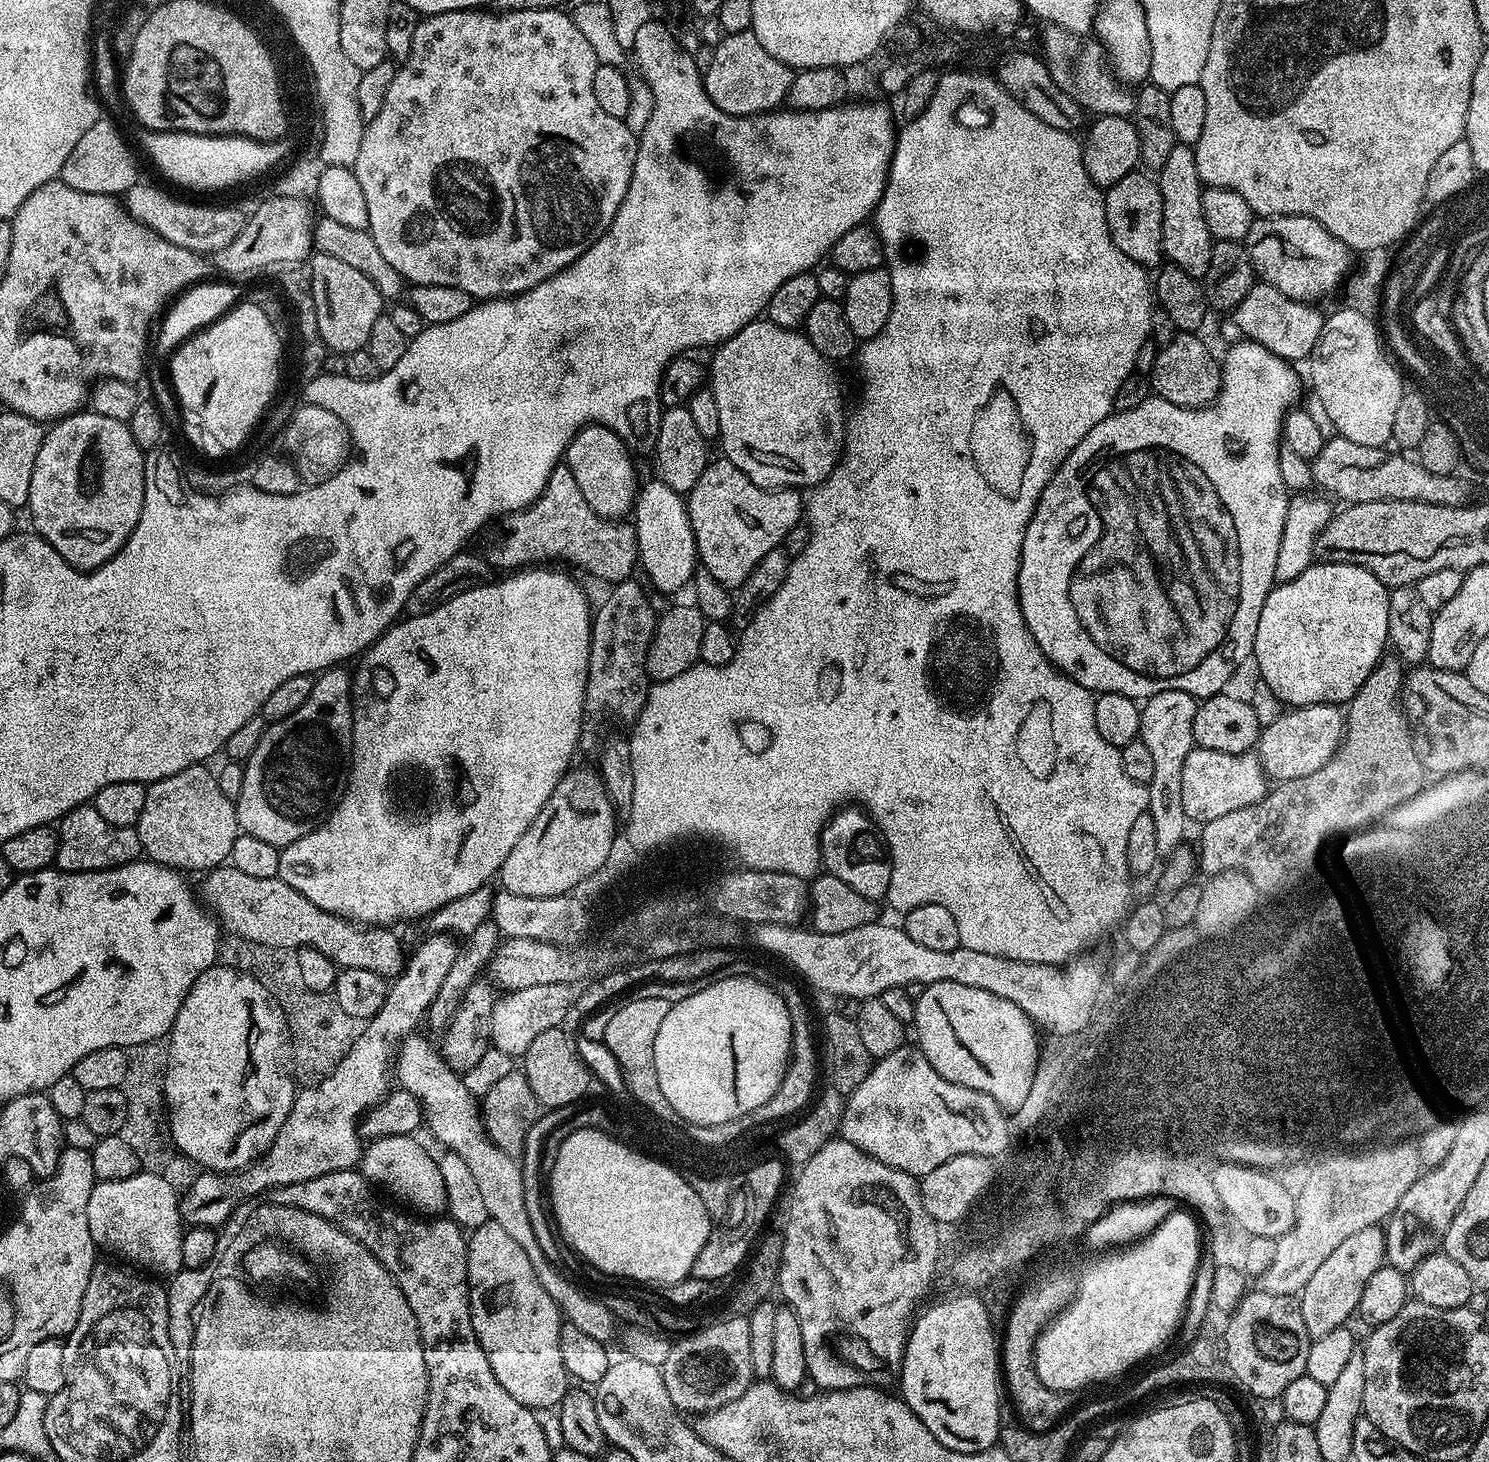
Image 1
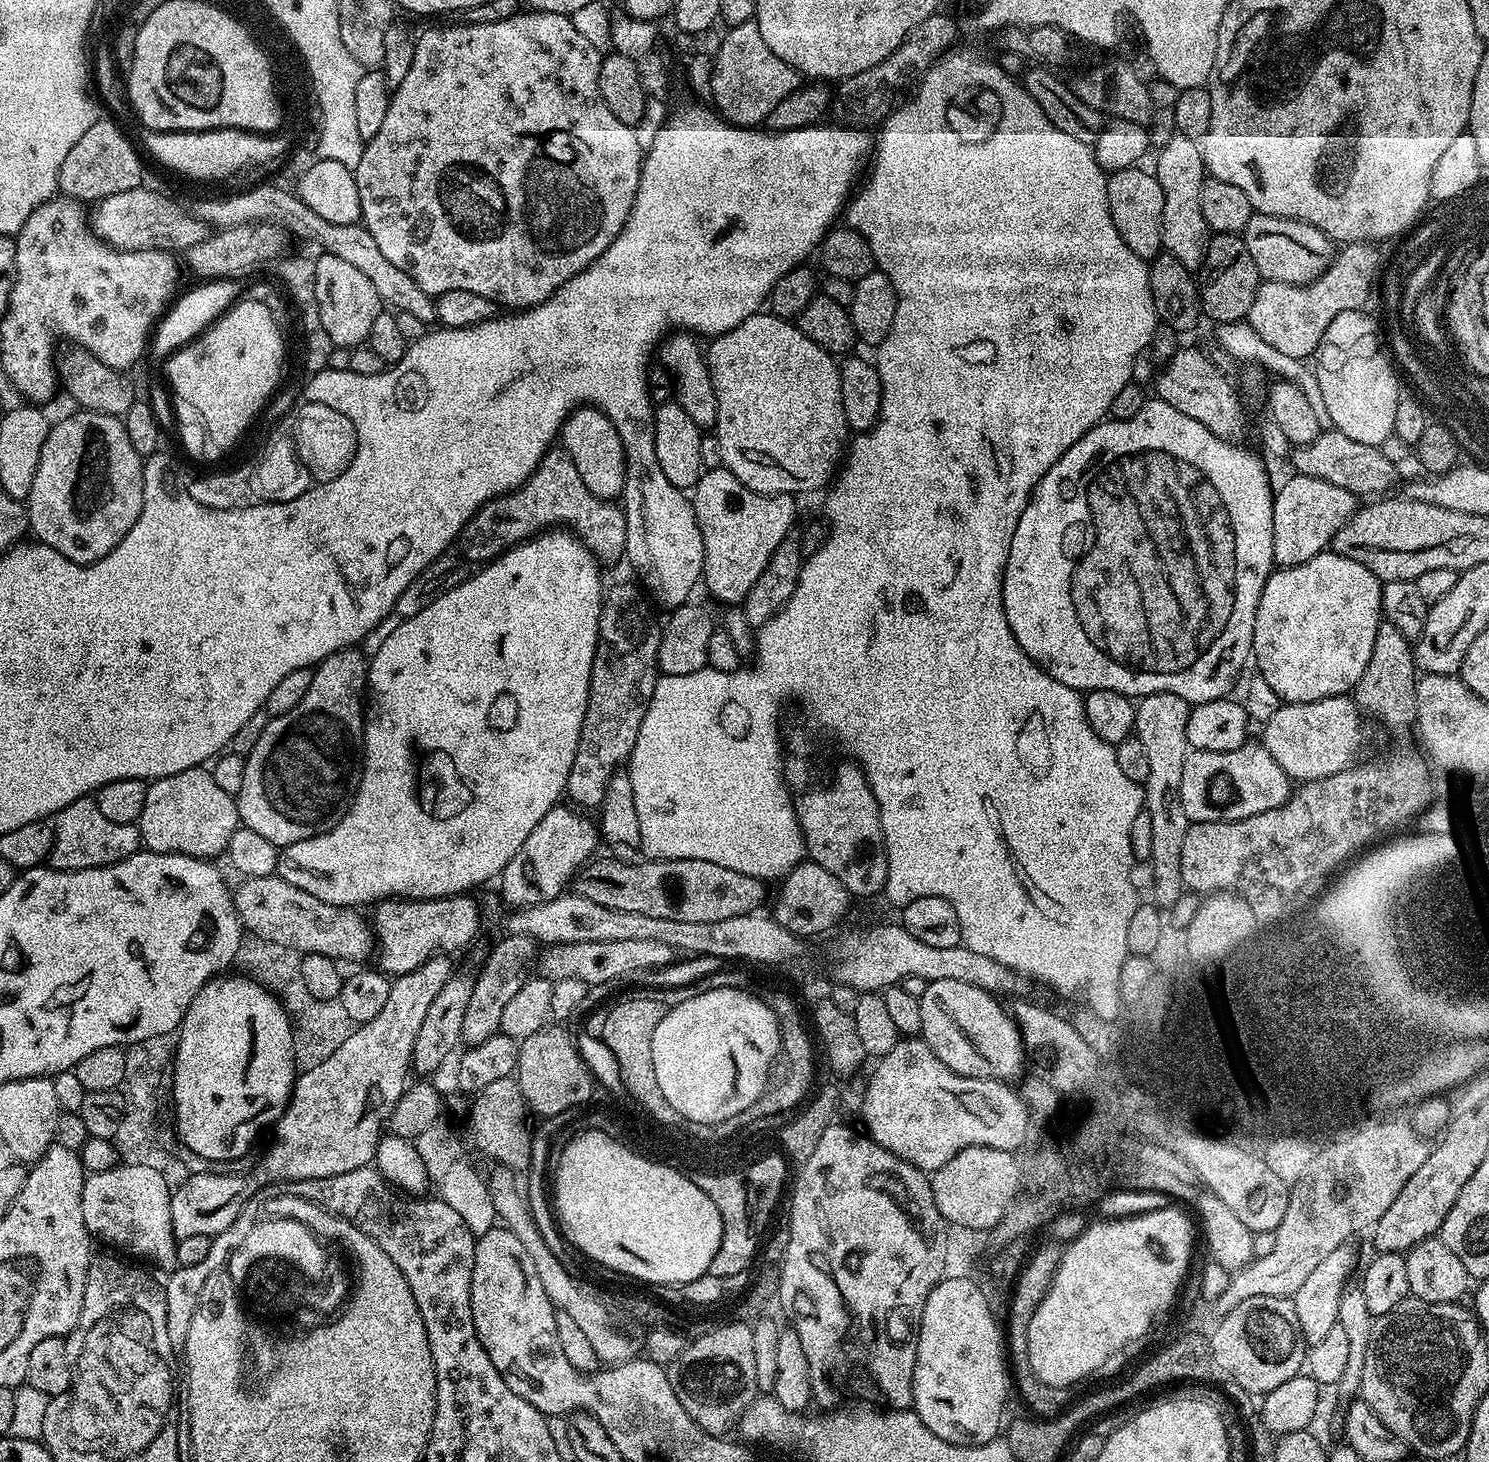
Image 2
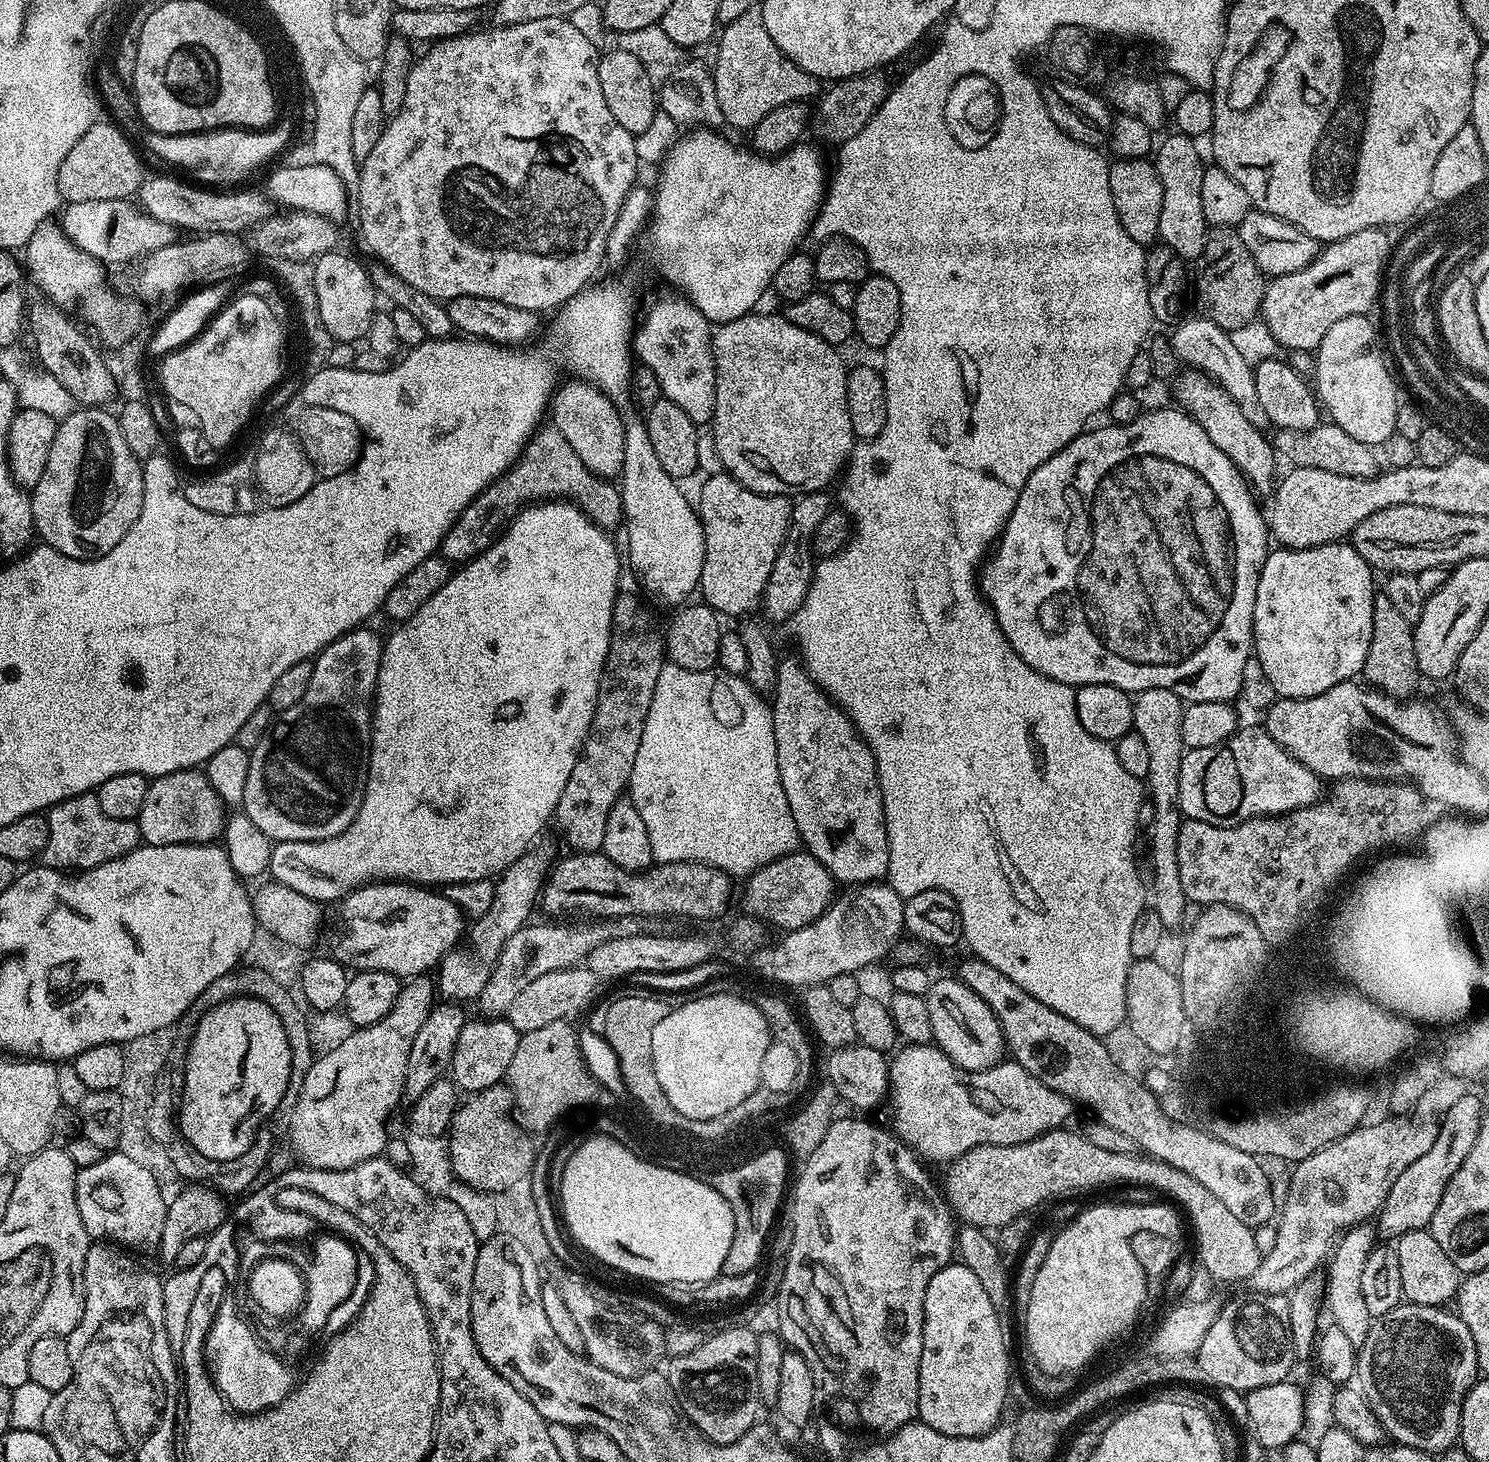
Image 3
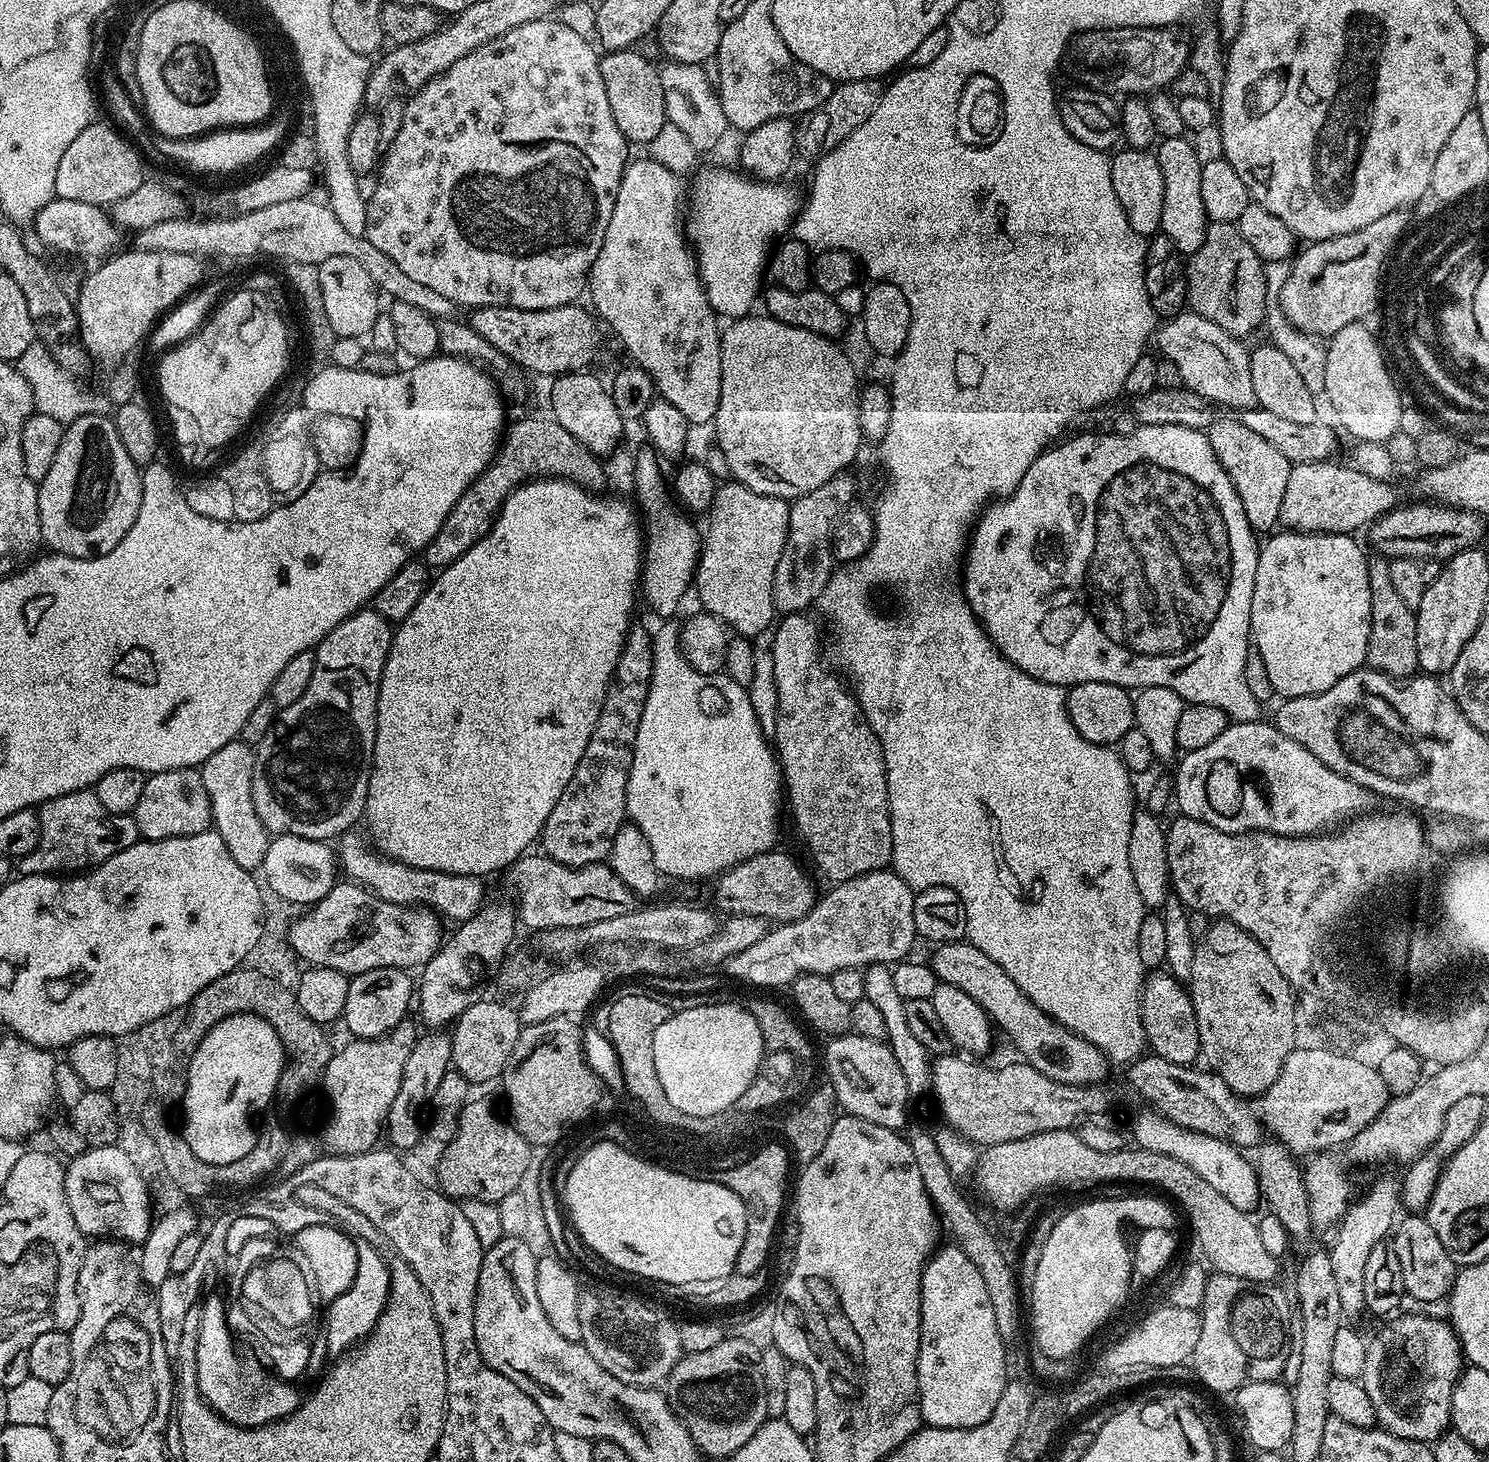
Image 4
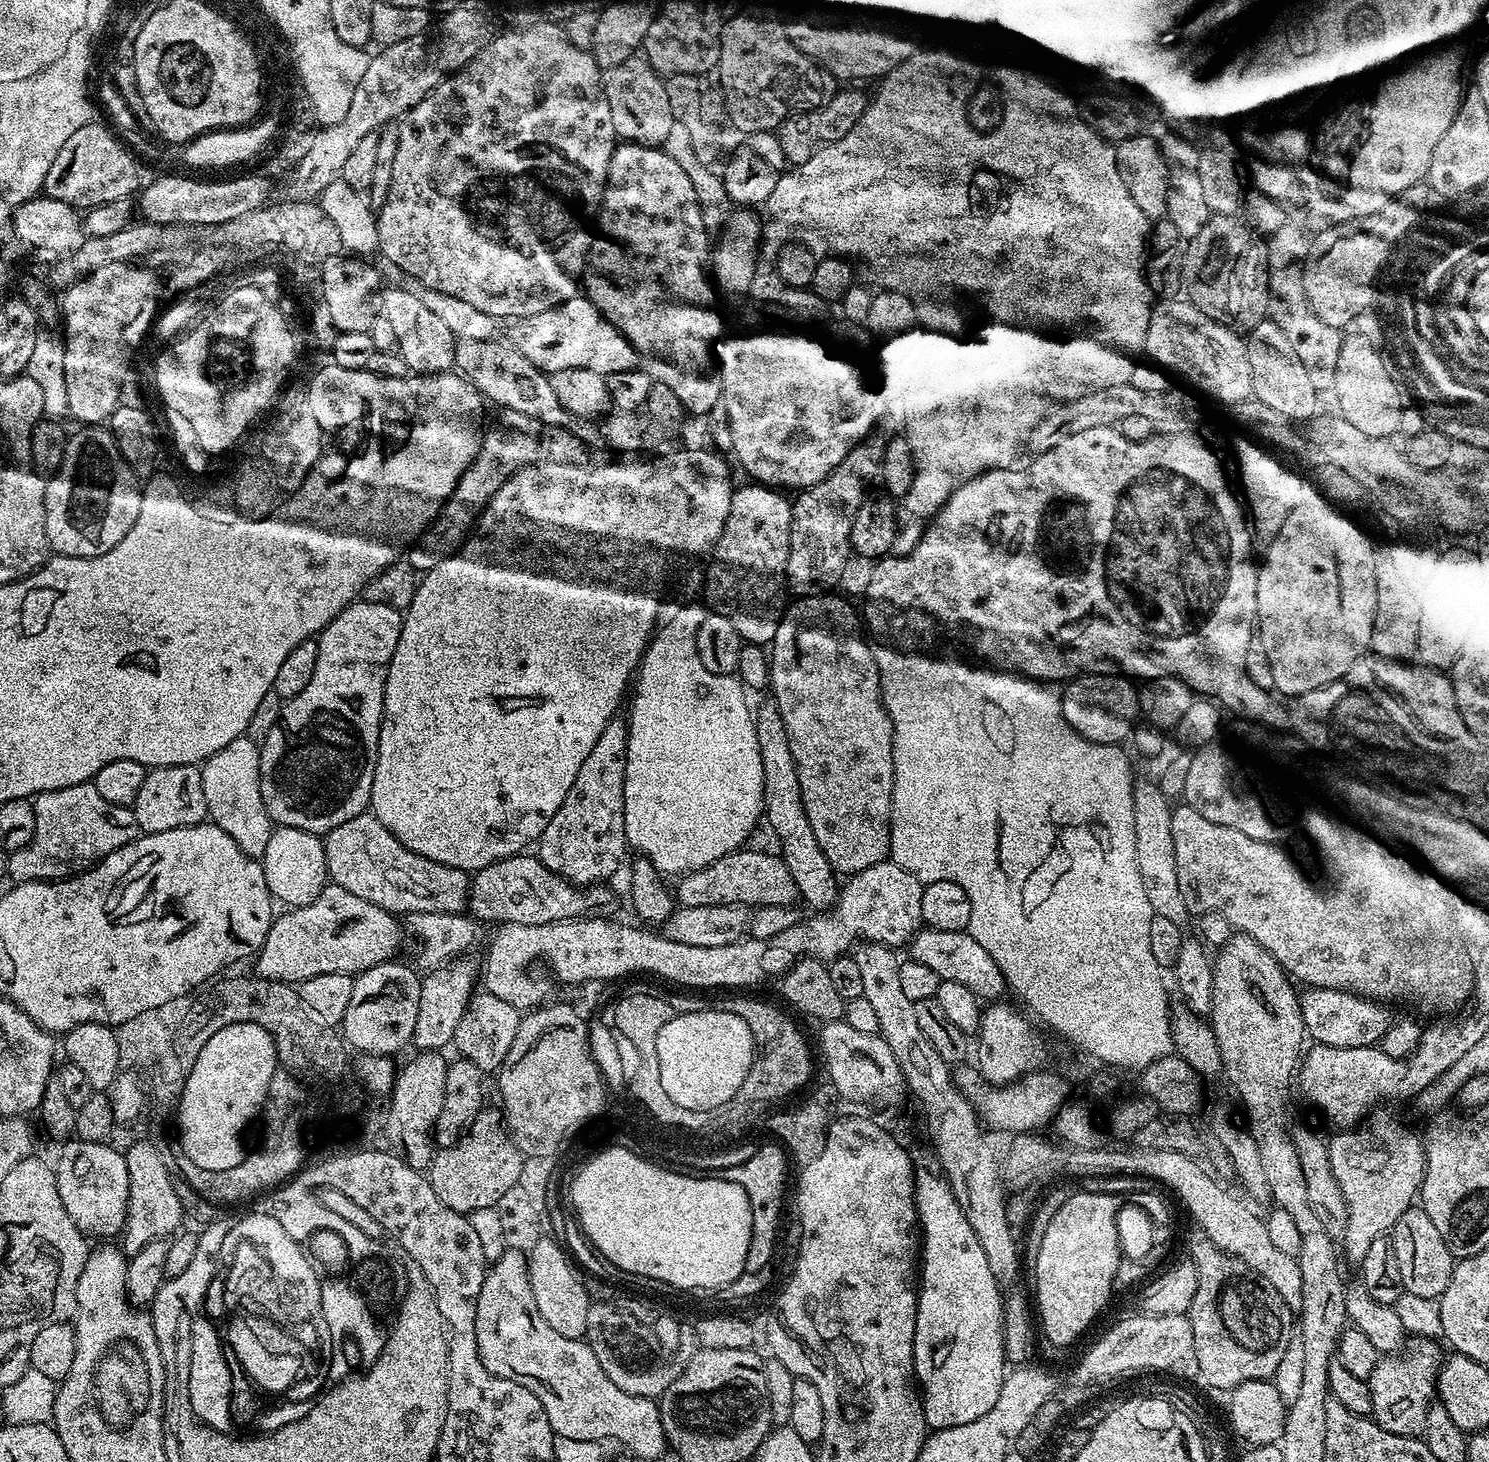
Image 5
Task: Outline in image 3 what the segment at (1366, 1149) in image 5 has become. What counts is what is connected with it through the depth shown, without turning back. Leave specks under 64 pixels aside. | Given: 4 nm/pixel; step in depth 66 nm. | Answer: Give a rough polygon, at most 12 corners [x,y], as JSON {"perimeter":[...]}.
{"perimeter":[[1357,1224],[1326,1264],[1331,1323],[1357,1350],[1374,1323],[1362,1294],[1377,1229]]}

